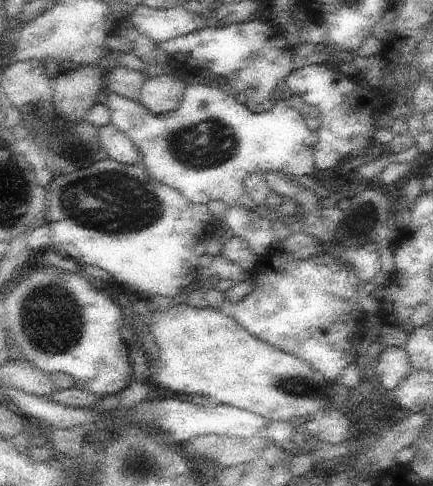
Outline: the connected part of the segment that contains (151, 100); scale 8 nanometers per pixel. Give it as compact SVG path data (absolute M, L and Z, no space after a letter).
M174 73L148 77L142 87L138 102L155 115L175 111L181 104L188 81Z

